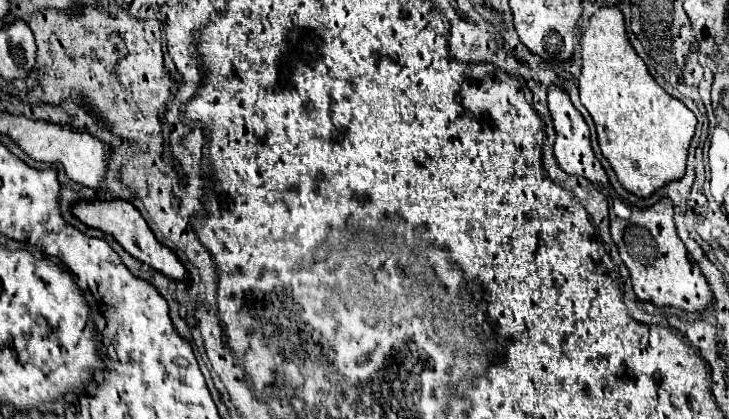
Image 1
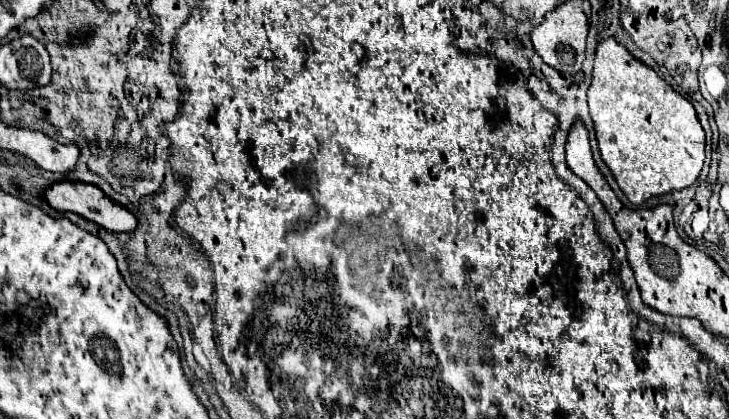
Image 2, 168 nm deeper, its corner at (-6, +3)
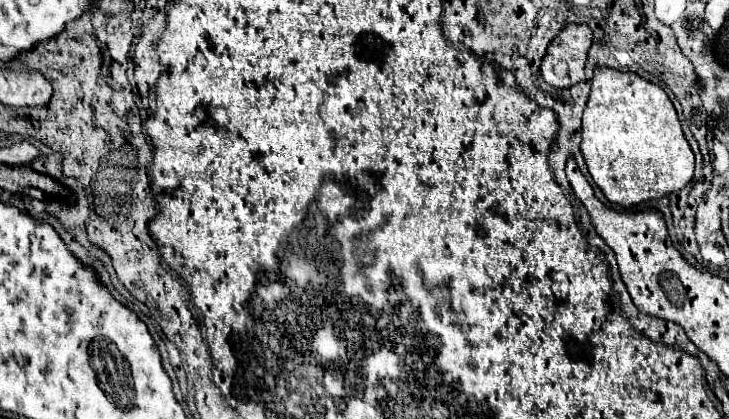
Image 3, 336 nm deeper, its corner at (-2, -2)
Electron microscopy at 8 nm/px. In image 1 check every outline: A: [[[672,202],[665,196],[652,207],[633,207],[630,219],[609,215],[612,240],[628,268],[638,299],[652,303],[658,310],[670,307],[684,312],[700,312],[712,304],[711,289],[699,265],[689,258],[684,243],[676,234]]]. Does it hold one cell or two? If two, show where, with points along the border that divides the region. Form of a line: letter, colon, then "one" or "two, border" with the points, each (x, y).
A: one

